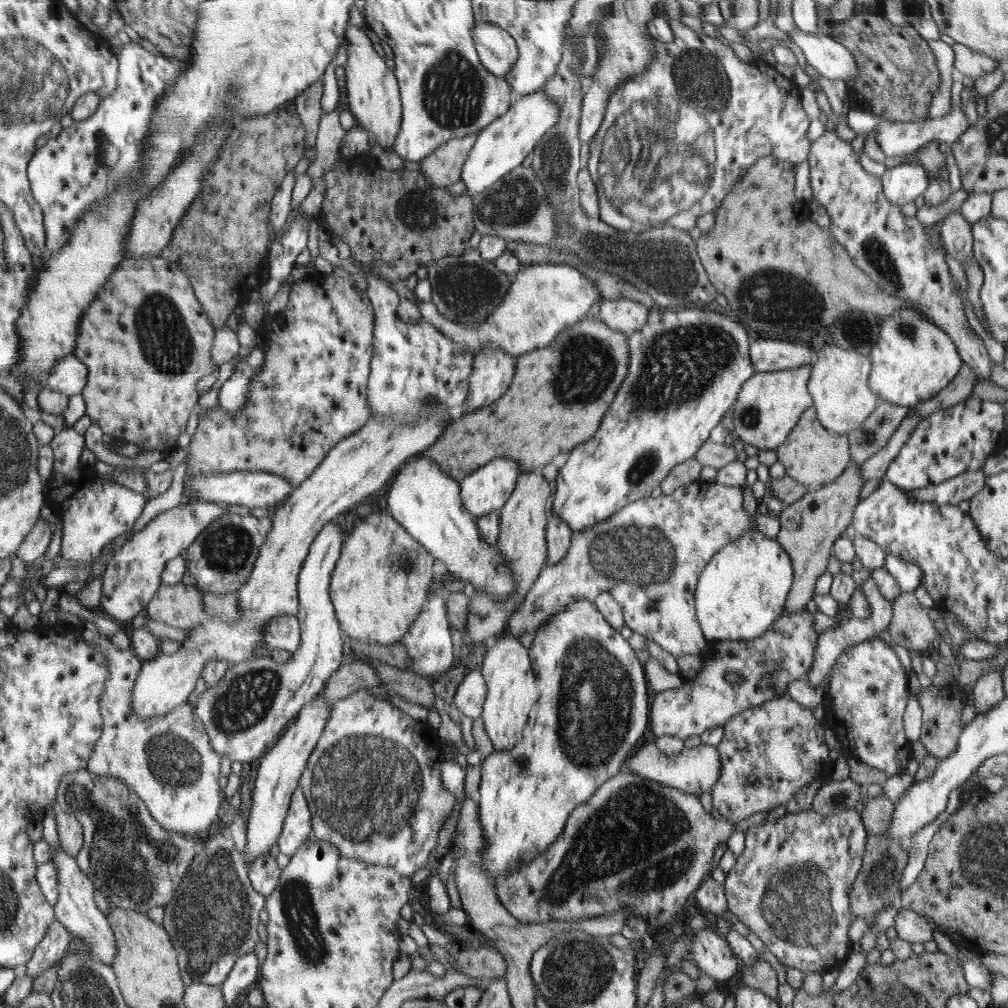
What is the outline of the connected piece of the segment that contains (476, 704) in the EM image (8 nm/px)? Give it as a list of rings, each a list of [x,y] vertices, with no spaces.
[[[471,672],[457,686],[453,697],[456,708],[470,718],[477,718],[483,714],[484,701],[487,698],[487,682],[482,673]]]

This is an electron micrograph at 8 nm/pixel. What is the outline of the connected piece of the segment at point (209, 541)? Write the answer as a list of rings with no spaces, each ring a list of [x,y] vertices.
[[[234,511],[217,519],[205,529],[187,548],[188,572],[200,592],[228,595],[239,591],[248,581],[268,532],[271,531],[271,516],[255,518],[239,516]]]

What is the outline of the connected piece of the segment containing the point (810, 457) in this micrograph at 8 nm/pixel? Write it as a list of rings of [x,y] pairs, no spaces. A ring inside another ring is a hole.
[[[813,406],[802,413],[786,442],[776,452],[777,460],[786,469],[786,475],[797,484],[812,488],[832,483],[843,474],[848,461],[852,460],[847,435],[825,429],[818,420]]]

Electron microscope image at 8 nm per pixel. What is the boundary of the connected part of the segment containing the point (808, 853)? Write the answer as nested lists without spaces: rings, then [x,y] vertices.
[[[848,808],[823,815],[814,810],[788,813],[774,822],[764,820],[748,828],[745,848],[736,865],[725,874],[728,909],[760,938],[782,965],[802,971],[825,974],[839,967],[850,954],[848,929],[854,921],[849,892],[862,866],[869,834],[862,822],[860,809]]]

